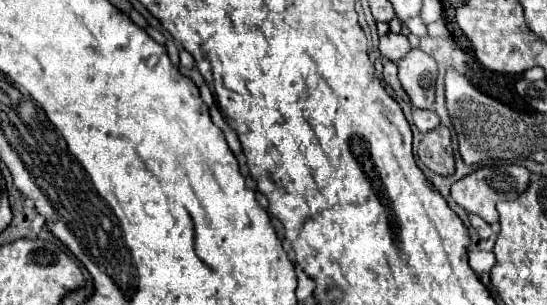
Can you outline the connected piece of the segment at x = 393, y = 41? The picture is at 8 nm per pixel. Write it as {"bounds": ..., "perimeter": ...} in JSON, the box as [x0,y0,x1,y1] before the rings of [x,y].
{"bounds":[380,31,410,61],"perimeter":[[[388,31],[386,35],[380,37],[380,53],[382,57],[390,59],[390,61],[400,61],[408,51],[410,51],[410,43],[408,43],[408,37],[402,35],[402,33],[392,33]]]}

